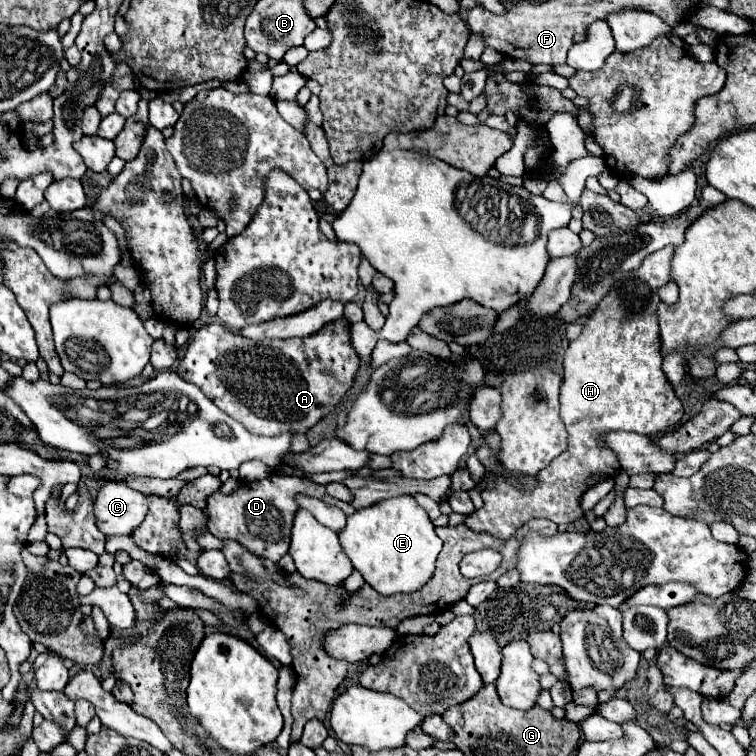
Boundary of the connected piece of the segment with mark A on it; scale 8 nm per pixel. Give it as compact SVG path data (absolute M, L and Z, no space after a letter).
M341 317L339 321L327 323L313 335L291 337L291 339L263 339L253 341L241 333L233 333L219 323L201 327L185 349L183 359L177 365L177 373L197 385L221 411L241 421L259 435L279 435L285 431L307 433L321 417L331 413L343 395L353 385L353 377L359 369L359 355L355 353L349 339L351 323Z

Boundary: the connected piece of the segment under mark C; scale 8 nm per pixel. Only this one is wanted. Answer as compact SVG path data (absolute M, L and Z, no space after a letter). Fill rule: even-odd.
M109 481L105 483L95 499L95 515L97 515L97 525L101 529L103 535L131 535L141 521L147 515L147 495L143 495L141 491L131 489L127 483L117 483L117 481Z

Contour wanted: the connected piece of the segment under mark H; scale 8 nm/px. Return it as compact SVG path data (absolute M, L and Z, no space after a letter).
M673 245L659 249L657 253L649 255L639 269L629 271L623 279L615 281L609 289L609 293L603 297L603 301L597 305L593 315L587 319L581 335L569 343L565 351L565 375L563 375L563 387L561 387L561 419L568 433L568 448L565 453L555 457L545 469L541 469L535 479L537 487L533 489L517 489L513 487L507 477L527 477L523 473L511 473L503 467L503 477L495 473L485 473L481 483L485 479L495 481L495 487L483 489L483 507L468 515L464 524L475 533L489 533L499 539L509 539L523 523L535 517L545 517L555 523L573 523L575 519L583 517L581 509L581 497L583 493L597 485L599 481L613 479L621 465L617 455L601 441L603 435L609 431L633 431L633 433L645 433L645 435L657 435L661 431L671 431L675 425L679 425L683 417L683 405L677 399L671 383L661 371L661 345L659 345L659 325L657 325L657 305L659 295L657 289L665 285L669 277L669 265L673 257Z

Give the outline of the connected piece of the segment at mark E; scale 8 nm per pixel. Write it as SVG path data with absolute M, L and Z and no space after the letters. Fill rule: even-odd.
M399 495L357 509L347 517L345 529L339 531L339 541L353 567L383 595L419 591L435 571L435 561L443 545L435 533L433 521L413 495Z

